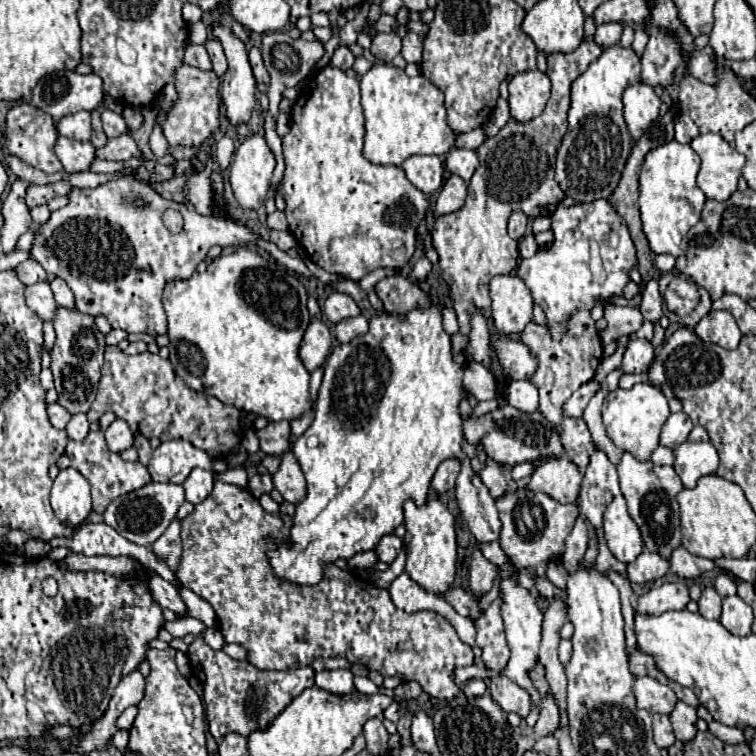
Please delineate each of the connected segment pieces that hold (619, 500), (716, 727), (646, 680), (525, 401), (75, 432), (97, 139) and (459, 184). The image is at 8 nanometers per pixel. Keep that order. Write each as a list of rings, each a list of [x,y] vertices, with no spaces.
[[[616,495],[604,511],[604,533],[610,551],[624,563],[634,561],[644,549],[638,525],[628,515],[622,495]]]
[[[710,721],[710,723],[708,723],[708,729],[710,729],[714,735],[718,735],[718,739],[722,739],[724,743],[740,743],[740,741],[744,741],[742,731],[736,729],[736,727],[726,727],[726,725],[718,723],[718,721]]]
[[[648,675],[636,677],[634,693],[638,699],[638,709],[646,709],[650,713],[670,715],[678,701],[676,693],[668,685],[662,685],[656,679],[650,679]]]
[[[510,381],[504,389],[504,399],[512,405],[518,407],[520,411],[534,413],[538,409],[538,389],[528,381]]]
[[[76,413],[76,415],[72,415],[72,419],[70,419],[68,425],[66,425],[68,439],[74,439],[74,441],[84,439],[84,437],[88,435],[88,427],[90,427],[90,423],[88,423],[88,419],[86,419],[84,413]]]
[[[94,109],[94,111],[90,111],[90,115],[92,115],[92,145],[94,147],[104,147],[104,143],[108,141],[106,139],[106,135],[104,135],[104,131],[102,131],[102,123],[100,123],[100,111],[98,109]]]
[[[450,175],[436,199],[436,215],[446,215],[446,213],[454,213],[464,205],[466,199],[466,183],[464,179],[460,179],[458,175]]]

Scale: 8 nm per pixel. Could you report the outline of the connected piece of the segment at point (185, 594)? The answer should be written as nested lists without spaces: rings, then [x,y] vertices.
[[[180,589],[180,595],[186,603],[186,617],[196,617],[200,619],[206,627],[214,627],[216,623],[216,615],[214,609],[210,607],[210,603],[206,603],[204,599],[200,599],[198,595],[194,595],[190,589]]]

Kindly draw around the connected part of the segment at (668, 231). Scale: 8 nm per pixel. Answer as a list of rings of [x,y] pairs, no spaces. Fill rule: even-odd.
[[[676,139],[652,149],[646,155],[640,173],[640,213],[646,239],[654,253],[682,255],[680,241],[682,237],[698,223],[700,211],[704,207],[704,193],[696,185],[696,173],[700,159],[690,145],[682,145]]]

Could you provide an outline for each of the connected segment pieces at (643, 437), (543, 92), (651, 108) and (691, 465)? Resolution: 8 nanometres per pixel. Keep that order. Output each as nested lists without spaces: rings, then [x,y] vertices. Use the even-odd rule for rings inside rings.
[[[636,383],[632,389],[612,391],[602,405],[602,421],[612,443],[626,453],[632,453],[638,461],[648,461],[652,451],[658,447],[658,435],[662,423],[668,419],[670,409],[664,393],[652,383]]]
[[[526,71],[518,73],[510,81],[510,115],[520,123],[528,123],[544,111],[550,97],[550,79],[546,73]]]
[[[638,83],[624,91],[622,101],[624,101],[624,121],[632,135],[632,143],[636,143],[642,137],[642,133],[648,131],[652,123],[658,119],[660,99],[652,87]]]
[[[682,443],[674,447],[674,455],[674,471],[684,487],[696,487],[700,477],[714,475],[720,465],[718,451],[712,443]]]

